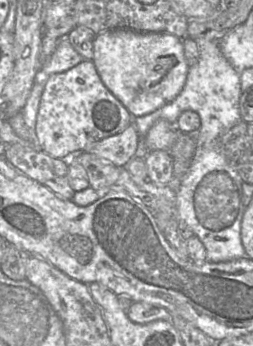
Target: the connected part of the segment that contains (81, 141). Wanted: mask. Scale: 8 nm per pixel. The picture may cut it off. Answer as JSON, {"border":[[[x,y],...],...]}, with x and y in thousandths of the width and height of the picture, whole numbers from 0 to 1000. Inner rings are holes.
{"border":[[[332,171],[281,199],[206,214],[182,231],[138,364],[146,422],[206,454],[277,465],[289,445],[336,439],[360,416],[486,379],[526,353],[526,341],[407,243],[368,176]]]}

